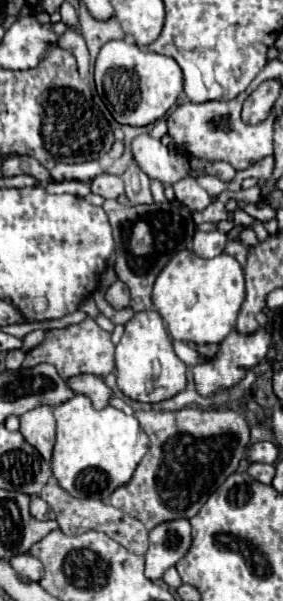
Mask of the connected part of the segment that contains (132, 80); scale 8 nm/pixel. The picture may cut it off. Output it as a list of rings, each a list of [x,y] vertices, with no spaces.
[[[111,40],[95,60],[95,84],[107,110],[119,124],[147,126],[163,118],[183,92],[183,72],[169,56],[149,52],[133,42]]]

